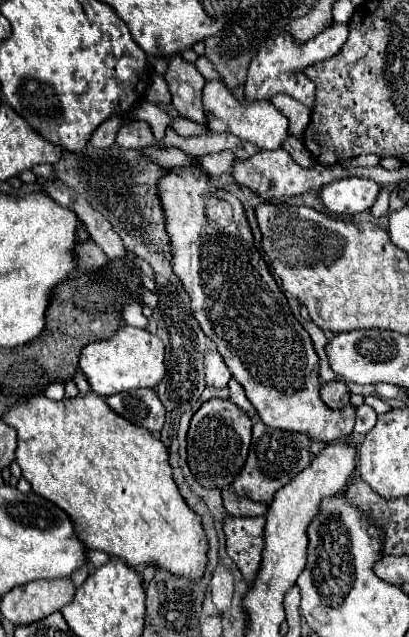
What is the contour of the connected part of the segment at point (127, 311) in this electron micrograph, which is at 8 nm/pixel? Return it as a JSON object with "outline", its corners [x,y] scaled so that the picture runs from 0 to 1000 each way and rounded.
{"outline":[[[308,469],[303,482],[298,482],[298,501],[323,513],[347,513],[347,516],[362,507],[362,501],[342,491],[342,476],[337,473],[318,473],[318,469]]]}

